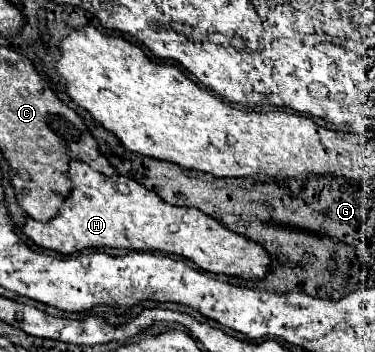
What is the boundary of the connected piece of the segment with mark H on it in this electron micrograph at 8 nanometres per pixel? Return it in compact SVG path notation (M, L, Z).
M83 161L69 163L69 177L71 193L65 197L55 217L49 221L25 217L23 233L41 249L51 249L61 255L71 255L87 247L165 251L189 259L205 271L243 279L261 279L269 271L269 255L261 245L229 231L199 209L169 205L137 181L123 175L107 177Z

